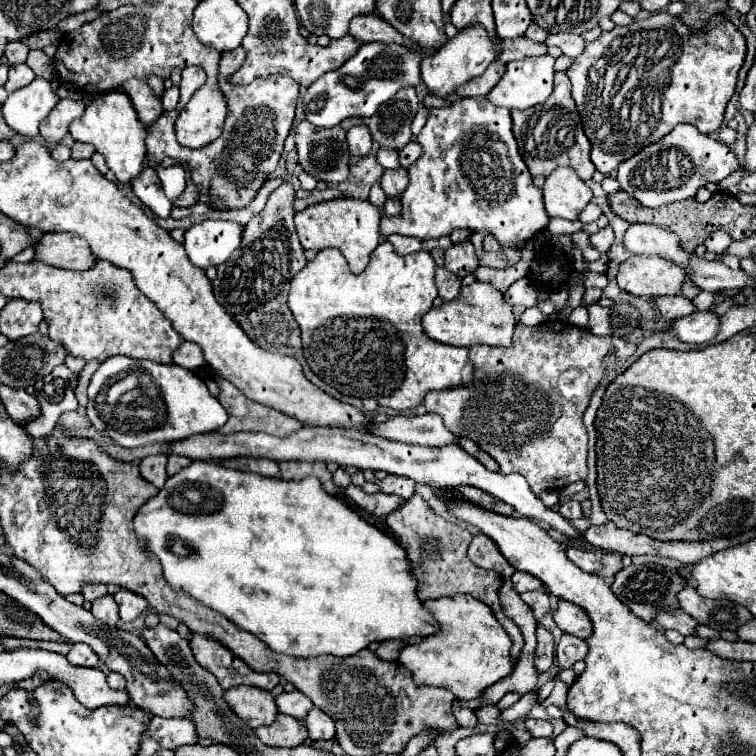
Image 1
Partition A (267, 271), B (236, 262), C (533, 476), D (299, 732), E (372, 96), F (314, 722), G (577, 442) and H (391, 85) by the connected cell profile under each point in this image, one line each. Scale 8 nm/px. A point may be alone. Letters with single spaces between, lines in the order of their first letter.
A B
C G
D
E H
F

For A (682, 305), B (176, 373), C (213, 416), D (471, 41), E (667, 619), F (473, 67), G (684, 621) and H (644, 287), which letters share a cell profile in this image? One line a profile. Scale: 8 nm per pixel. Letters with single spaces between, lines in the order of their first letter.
A
B C
D F
E G
H

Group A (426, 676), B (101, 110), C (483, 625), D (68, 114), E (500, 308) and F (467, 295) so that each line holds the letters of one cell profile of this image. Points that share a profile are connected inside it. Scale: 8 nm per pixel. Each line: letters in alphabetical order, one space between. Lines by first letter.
A C
B
D
E F

